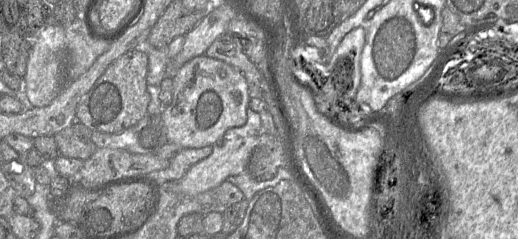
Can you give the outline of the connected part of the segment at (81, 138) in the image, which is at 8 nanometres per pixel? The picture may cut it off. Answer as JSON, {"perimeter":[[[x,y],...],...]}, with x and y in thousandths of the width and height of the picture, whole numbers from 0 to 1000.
{"perimeter":[[[145,510],[104,565],[114,644],[129,661],[168,669],[187,611],[176,582],[178,544],[154,510]]]}

